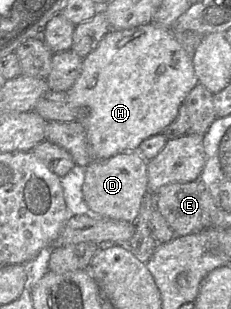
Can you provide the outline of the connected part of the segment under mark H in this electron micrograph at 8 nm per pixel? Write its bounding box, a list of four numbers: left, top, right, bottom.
[66,22,198,160]

